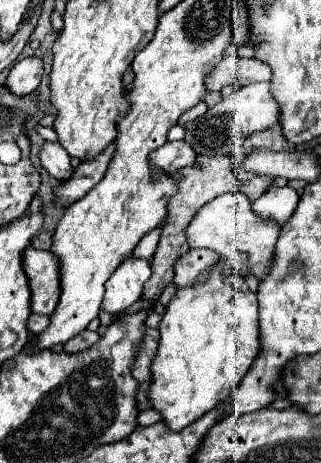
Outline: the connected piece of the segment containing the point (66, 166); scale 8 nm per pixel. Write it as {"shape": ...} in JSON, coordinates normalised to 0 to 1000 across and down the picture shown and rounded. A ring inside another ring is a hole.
{"shape":[[[137,307],[118,337],[131,363],[174,389],[206,389],[224,380],[231,367],[218,359],[218,337],[181,307]]]}

